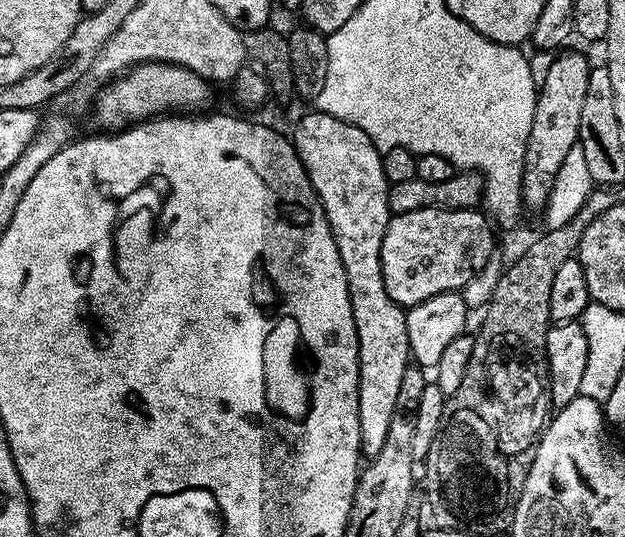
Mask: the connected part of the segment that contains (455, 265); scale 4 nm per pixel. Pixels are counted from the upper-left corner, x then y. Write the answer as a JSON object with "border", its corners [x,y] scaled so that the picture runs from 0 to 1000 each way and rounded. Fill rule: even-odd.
{"border":[[[766,387],[677,389],[622,402],[618,438],[611,445],[611,512],[618,549],[624,549],[630,564],[658,572],[694,549],[736,542],[790,477],[787,426],[789,413]]]}

